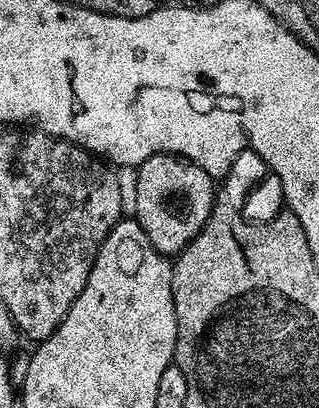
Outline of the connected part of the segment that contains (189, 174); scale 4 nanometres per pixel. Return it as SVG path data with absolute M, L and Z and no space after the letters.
M154 156L138 165L137 206L133 219L145 230L145 238L164 256L174 257L205 226L215 205L216 181L201 166L182 156Z

